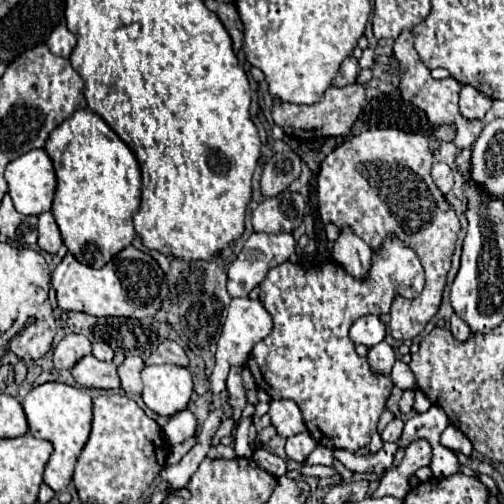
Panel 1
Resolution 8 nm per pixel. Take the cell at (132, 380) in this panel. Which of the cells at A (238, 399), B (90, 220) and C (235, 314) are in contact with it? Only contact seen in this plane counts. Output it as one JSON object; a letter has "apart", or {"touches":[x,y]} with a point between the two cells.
{"A":"apart","B":"apart","C":"apart"}

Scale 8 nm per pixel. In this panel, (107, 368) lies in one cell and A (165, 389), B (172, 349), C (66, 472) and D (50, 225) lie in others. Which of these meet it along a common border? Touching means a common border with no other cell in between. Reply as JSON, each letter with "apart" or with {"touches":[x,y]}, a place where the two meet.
{"A":"apart","B":"apart","C":{"touches":[83,387]},"D":"apart"}

